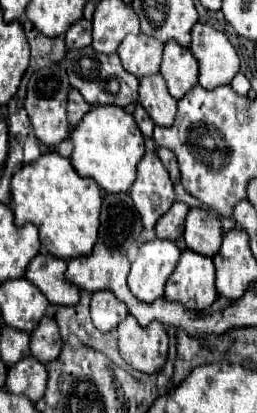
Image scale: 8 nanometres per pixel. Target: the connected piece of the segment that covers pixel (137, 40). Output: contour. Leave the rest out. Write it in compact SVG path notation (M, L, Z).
M129 34L119 50L117 50L123 68L129 74L135 74L135 78L145 78L159 72L161 56L163 56L163 42L159 42L153 36L147 34Z

